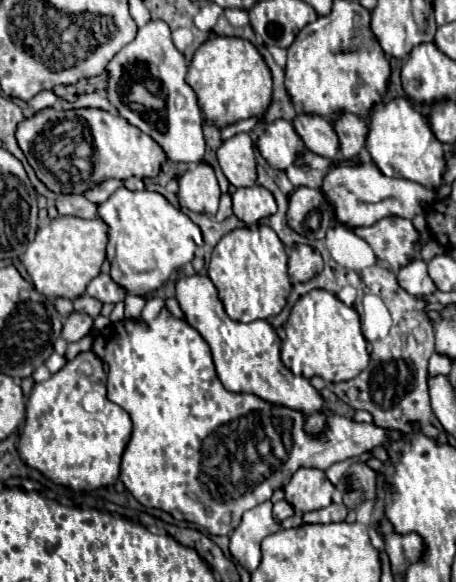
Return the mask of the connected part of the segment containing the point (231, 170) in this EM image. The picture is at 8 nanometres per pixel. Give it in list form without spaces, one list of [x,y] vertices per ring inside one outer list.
[[[236,134],[234,138],[222,142],[218,148],[218,162],[224,176],[232,186],[254,186],[256,184],[256,156],[254,142],[248,134]]]

